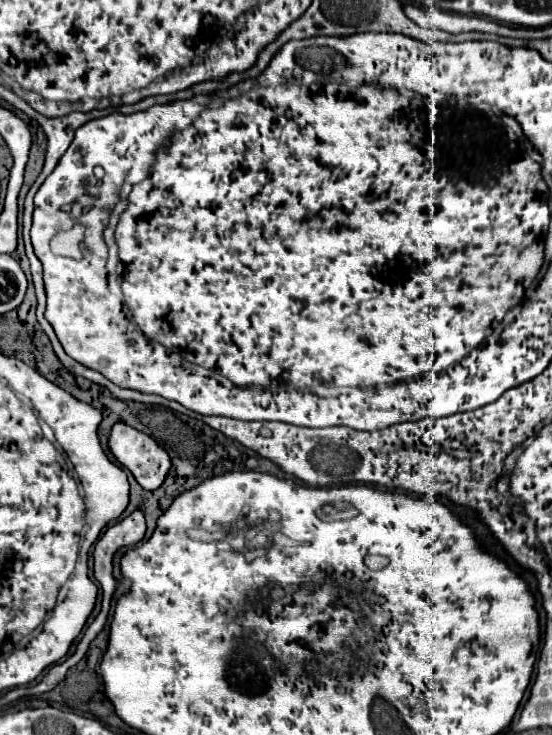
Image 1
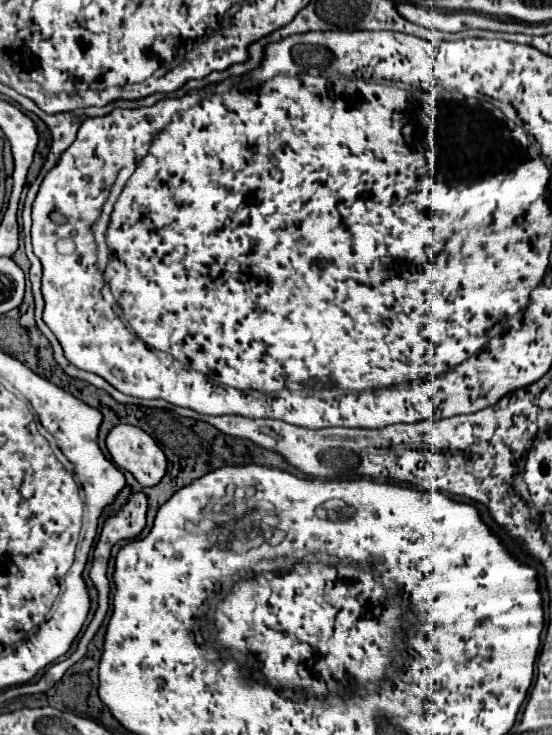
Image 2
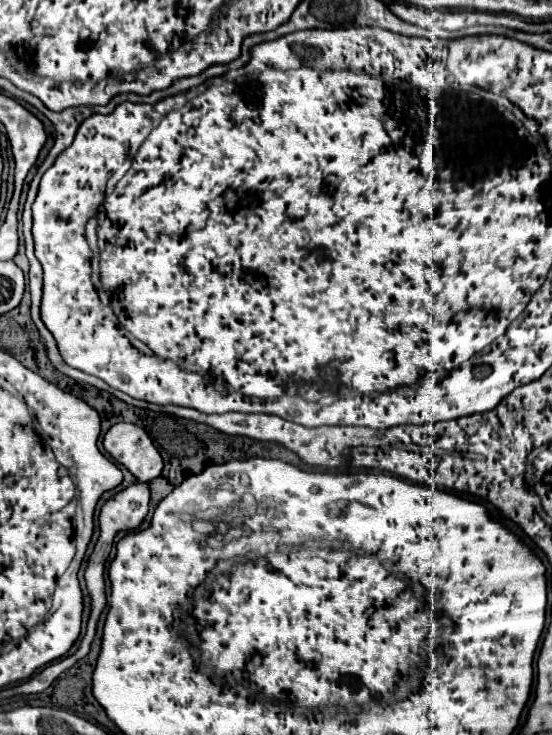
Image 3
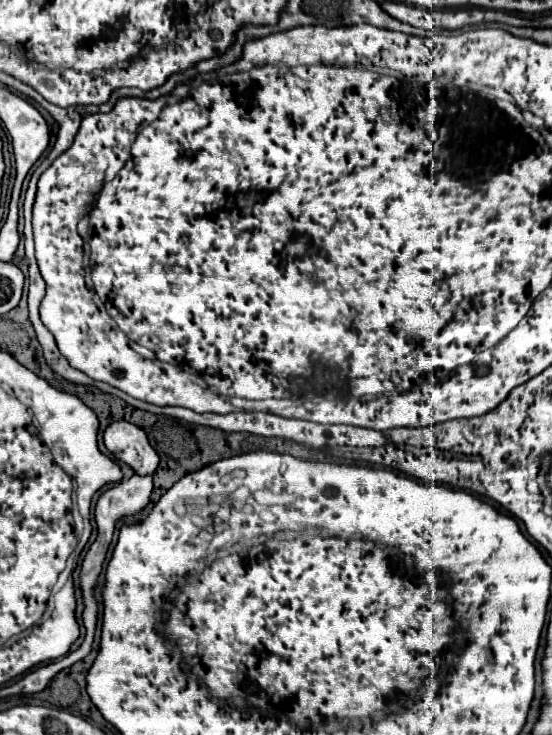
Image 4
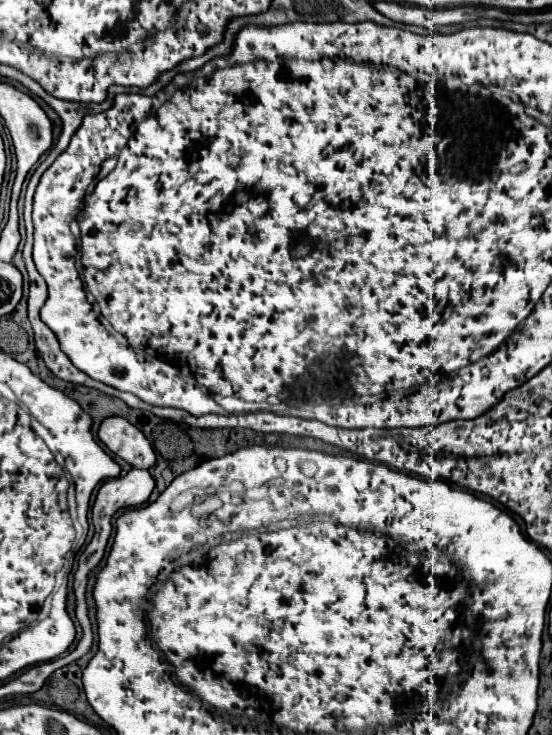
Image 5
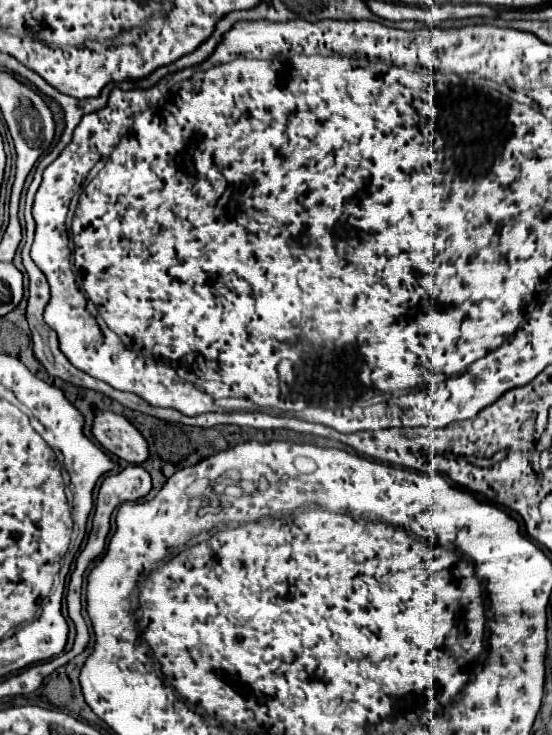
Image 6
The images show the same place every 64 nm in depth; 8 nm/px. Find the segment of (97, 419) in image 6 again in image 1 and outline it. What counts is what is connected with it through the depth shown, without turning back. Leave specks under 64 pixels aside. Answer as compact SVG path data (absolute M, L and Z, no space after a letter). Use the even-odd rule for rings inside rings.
M116 424L108 446L114 458L134 474L144 490L156 490L164 482L170 470L170 456L148 434L128 424Z

